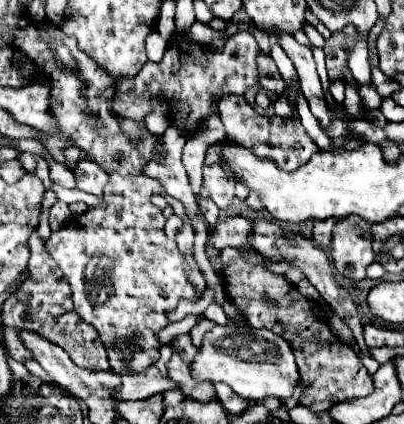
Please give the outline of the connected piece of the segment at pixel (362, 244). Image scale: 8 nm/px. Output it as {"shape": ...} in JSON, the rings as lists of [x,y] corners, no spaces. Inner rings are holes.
{"shape":[[[345,217],[343,221],[335,223],[331,255],[341,275],[363,279],[367,265],[375,261],[375,253],[371,249],[373,237],[369,227],[371,225],[359,217]]]}

